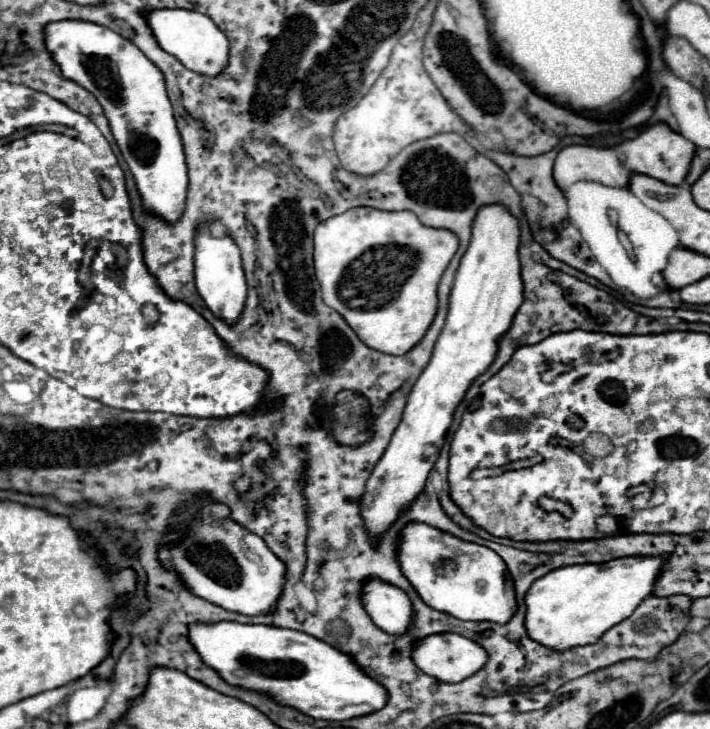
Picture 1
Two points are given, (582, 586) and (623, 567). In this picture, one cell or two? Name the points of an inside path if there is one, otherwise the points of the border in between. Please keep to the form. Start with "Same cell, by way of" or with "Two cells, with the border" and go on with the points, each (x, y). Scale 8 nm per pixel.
Same cell, by way of (605, 579)

